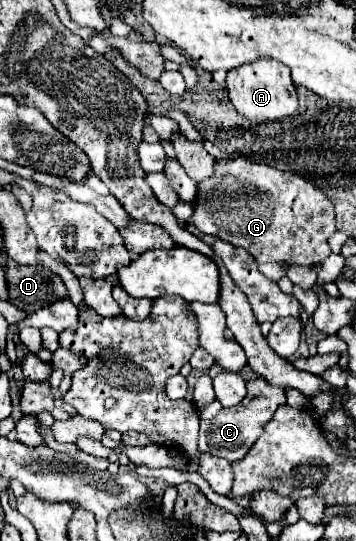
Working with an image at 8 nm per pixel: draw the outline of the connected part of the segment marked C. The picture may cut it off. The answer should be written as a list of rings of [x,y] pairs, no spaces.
[[[264,378],[248,380],[248,394],[240,406],[234,408],[222,408],[212,420],[200,420],[200,440],[198,448],[200,452],[210,452],[214,456],[226,458],[230,462],[236,462],[244,458],[244,454],[250,450],[250,446],[260,438],[264,422],[268,422],[278,406],[286,404],[284,390],[278,386],[272,386],[270,382],[264,382]]]

